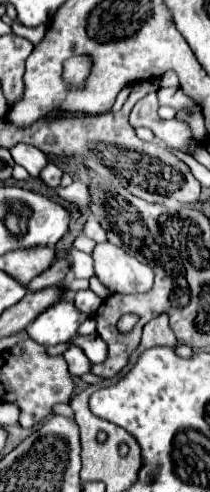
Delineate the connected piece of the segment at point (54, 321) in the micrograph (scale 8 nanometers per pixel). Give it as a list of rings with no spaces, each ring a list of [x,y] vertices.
[[[63,296],[49,310],[39,314],[39,318],[27,326],[27,334],[41,346],[55,346],[61,342],[71,342],[81,346],[89,358],[95,358],[99,352],[99,340],[91,336],[77,336],[77,328],[87,320],[87,314],[81,314],[73,306],[71,296]]]

